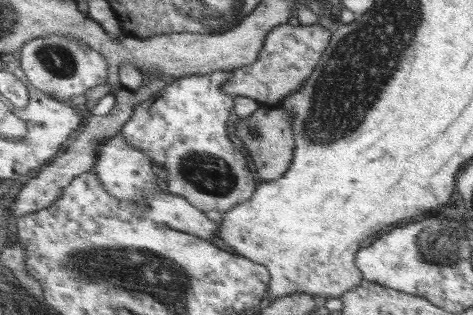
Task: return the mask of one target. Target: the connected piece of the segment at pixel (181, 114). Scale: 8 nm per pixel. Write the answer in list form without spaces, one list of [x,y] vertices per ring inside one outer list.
[[[217,70],[206,75],[178,78],[157,95],[138,104],[133,118],[124,128],[125,136],[132,145],[142,148],[168,171],[169,193],[188,198],[191,204],[205,212],[229,211],[238,204],[246,203],[258,188],[257,180],[251,176],[251,170],[247,168],[247,160],[233,146],[227,134],[227,120],[233,108],[233,98],[222,92],[222,86],[228,83],[230,76],[231,71]]]

